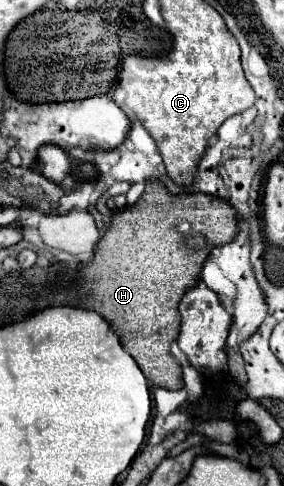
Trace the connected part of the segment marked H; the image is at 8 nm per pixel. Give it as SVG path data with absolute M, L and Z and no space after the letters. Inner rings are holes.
M147 180L143 196L133 206L117 212L107 226L105 236L99 240L95 258L89 264L83 264L81 278L67 286L67 304L99 312L111 324L111 330L119 334L123 348L135 358L151 386L179 390L181 366L171 354L171 344L177 340L181 324L179 300L183 298L183 292L199 282L201 268L211 250L229 244L235 238L235 228L237 214L227 200L209 194L171 194L161 182Z

